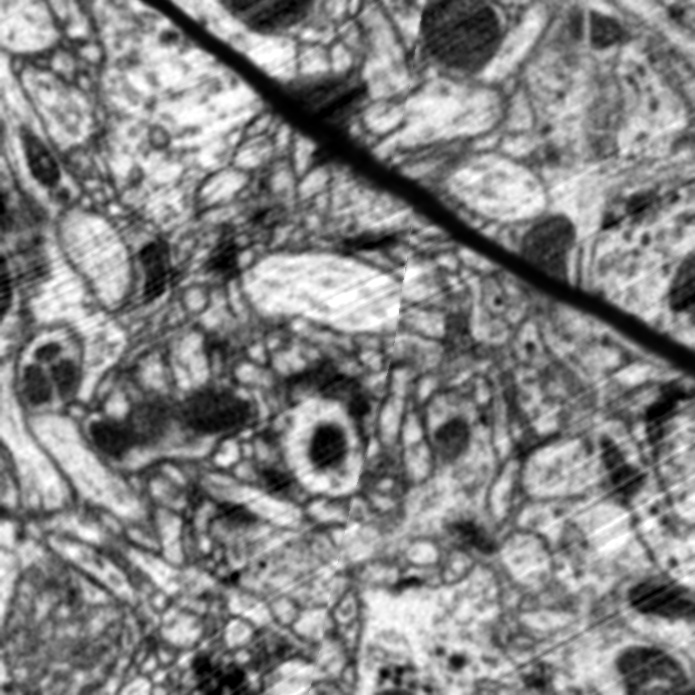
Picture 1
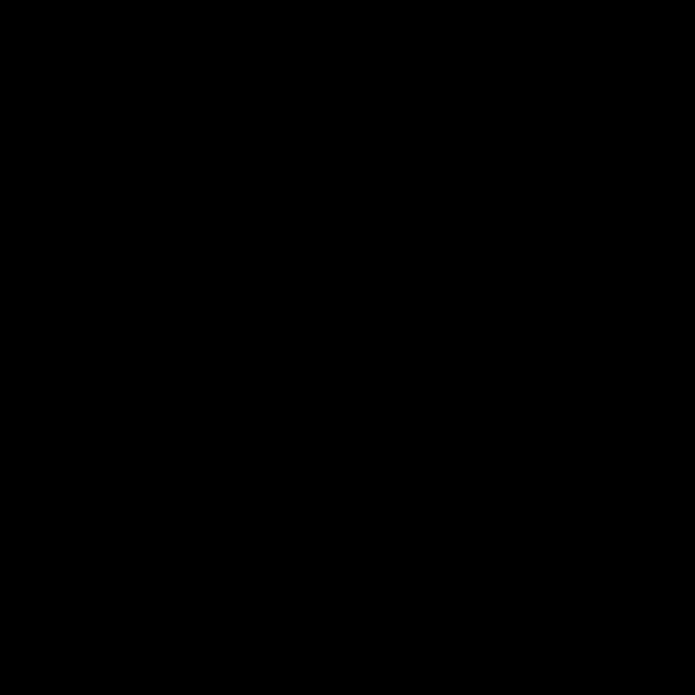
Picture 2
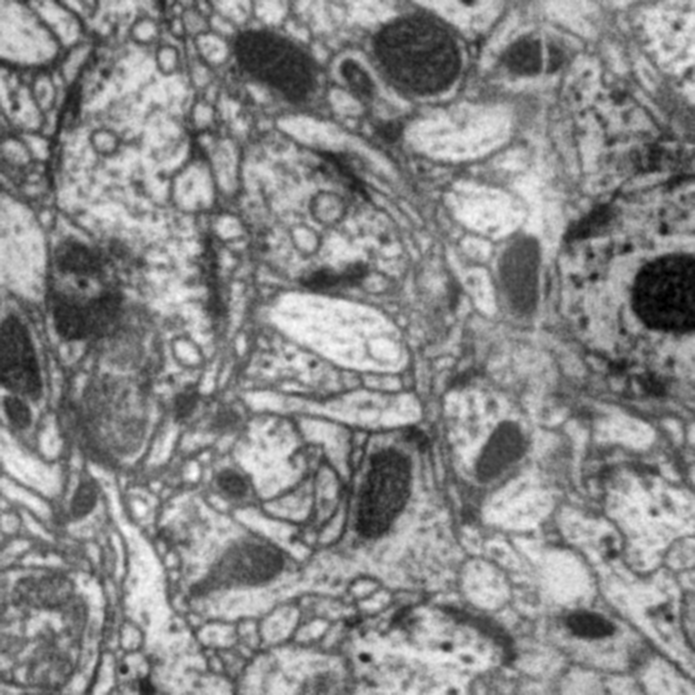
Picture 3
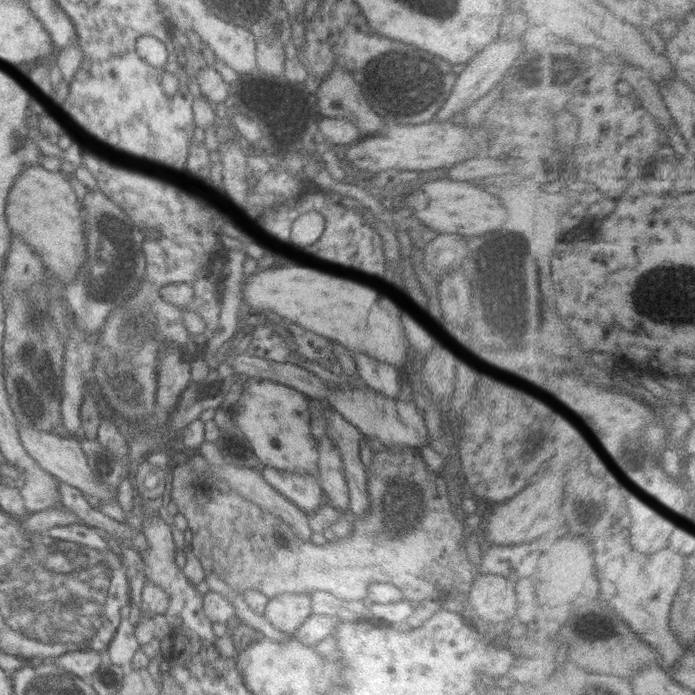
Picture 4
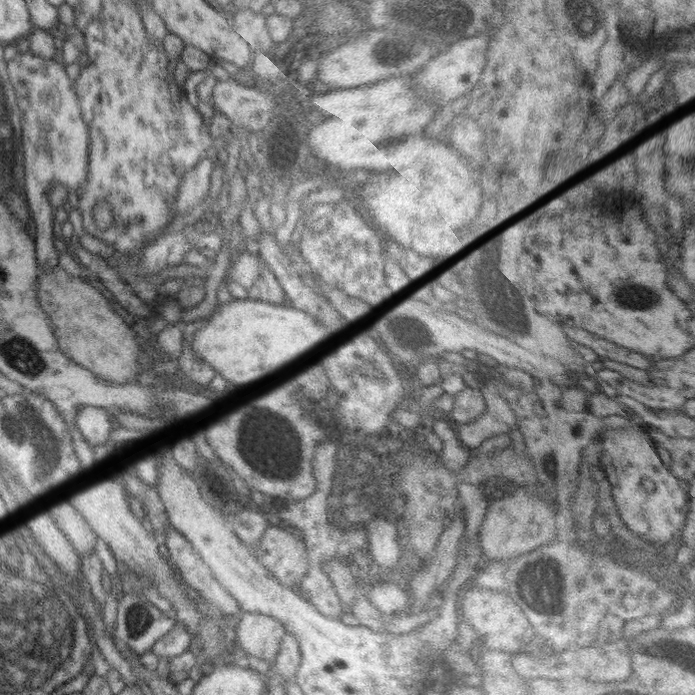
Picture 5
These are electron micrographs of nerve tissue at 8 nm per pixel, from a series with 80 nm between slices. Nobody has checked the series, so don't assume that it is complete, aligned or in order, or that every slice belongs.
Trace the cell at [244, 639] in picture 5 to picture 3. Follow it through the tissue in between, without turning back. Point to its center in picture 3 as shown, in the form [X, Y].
[280, 626]

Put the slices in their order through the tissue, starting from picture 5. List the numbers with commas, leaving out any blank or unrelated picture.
5, 1, 4, 3

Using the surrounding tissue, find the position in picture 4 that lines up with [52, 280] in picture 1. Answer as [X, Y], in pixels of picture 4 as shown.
[6, 251]

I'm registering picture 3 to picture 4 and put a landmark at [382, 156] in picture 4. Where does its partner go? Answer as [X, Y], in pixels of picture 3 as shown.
[401, 140]

